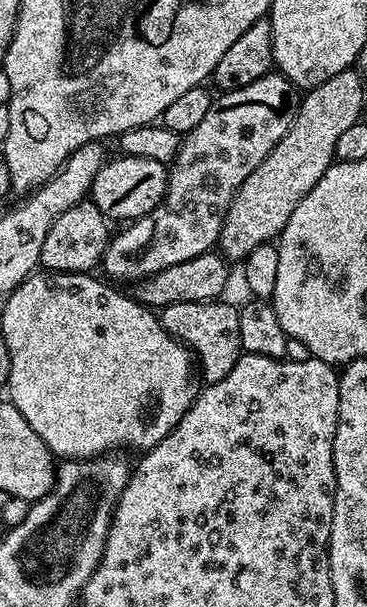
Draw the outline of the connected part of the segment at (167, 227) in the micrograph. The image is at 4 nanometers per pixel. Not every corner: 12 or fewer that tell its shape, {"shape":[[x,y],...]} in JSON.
{"shape":[[277,70],[221,93],[181,137],[166,193],[111,235],[137,282],[211,251],[300,96]]}

